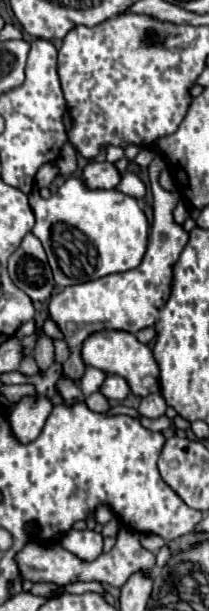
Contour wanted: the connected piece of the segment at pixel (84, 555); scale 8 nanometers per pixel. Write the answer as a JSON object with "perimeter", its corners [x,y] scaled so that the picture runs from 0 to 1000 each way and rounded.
{"perimeter":[[[325,867],[306,877],[297,877],[297,894],[364,907],[383,917],[402,920],[431,920],[431,917],[459,917],[488,903],[488,874],[450,871],[450,867]]]}

